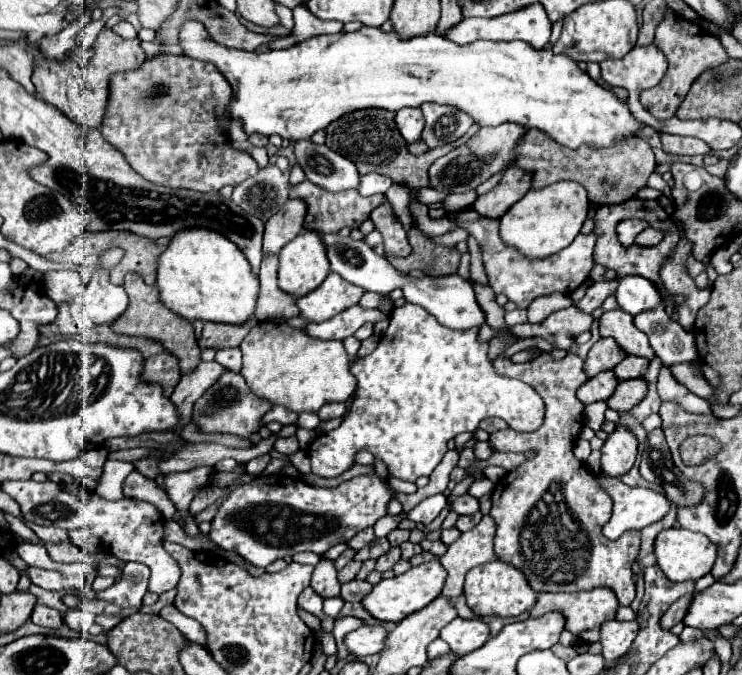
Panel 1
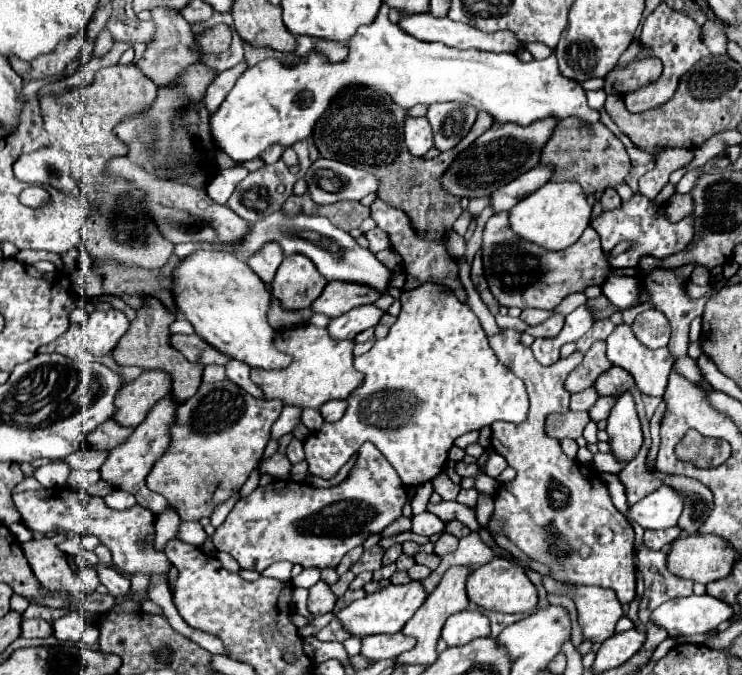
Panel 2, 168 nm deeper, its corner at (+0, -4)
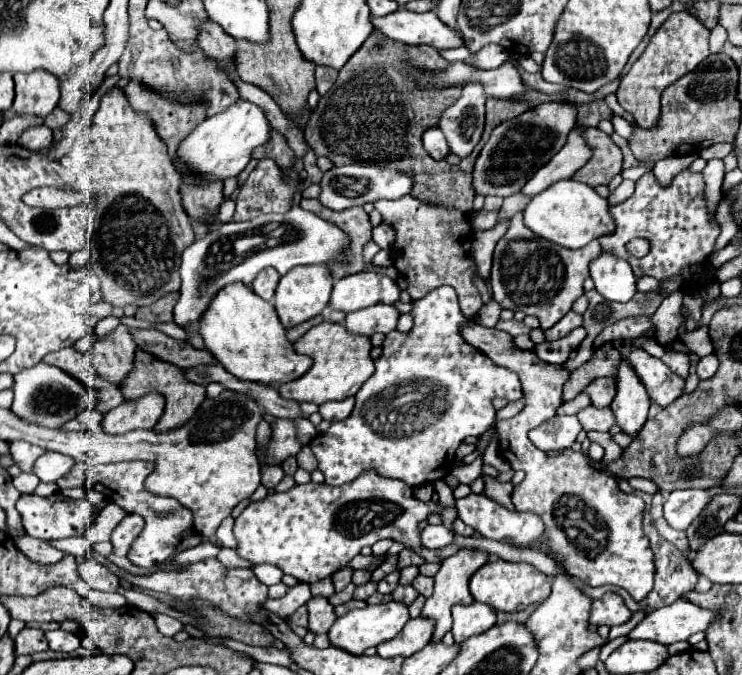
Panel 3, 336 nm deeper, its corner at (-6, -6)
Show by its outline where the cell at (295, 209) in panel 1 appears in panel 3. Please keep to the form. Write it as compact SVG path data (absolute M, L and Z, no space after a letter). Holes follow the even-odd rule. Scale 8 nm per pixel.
M265 269L265 271L259 273L259 277L253 281L251 289L253 289L253 293L257 293L261 299L271 301L273 295L275 295L277 283L279 283L279 273L275 273L275 269Z

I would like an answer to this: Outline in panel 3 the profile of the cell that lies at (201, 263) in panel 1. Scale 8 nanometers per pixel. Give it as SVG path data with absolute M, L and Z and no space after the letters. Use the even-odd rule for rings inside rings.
M227 285L223 293L217 293L211 309L203 315L203 321L199 321L199 335L213 357L241 381L283 385L299 379L313 365L311 357L295 353L275 307L261 297L255 297L255 293L243 285Z

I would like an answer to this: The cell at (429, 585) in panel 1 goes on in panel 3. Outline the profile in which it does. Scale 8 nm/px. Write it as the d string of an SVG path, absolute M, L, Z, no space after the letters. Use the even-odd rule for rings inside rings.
M391 601L391 603L381 603L381 605L367 605L363 609L353 609L347 615L339 617L327 635L329 635L329 643L333 647L343 649L351 655L363 655L365 649L391 641L403 629L403 625L407 621L409 621L409 611L407 611L407 605L403 605L403 603Z

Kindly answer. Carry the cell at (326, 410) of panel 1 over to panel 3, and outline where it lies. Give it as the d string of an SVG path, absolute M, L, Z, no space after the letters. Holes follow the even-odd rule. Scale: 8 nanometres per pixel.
M347 397L347 399L343 399L343 401L329 401L329 403L325 403L323 407L319 407L319 413L321 413L321 417L325 419L325 421L339 421L339 419L345 419L345 417L349 417L351 415L351 411L353 411L353 405L355 405L355 397Z

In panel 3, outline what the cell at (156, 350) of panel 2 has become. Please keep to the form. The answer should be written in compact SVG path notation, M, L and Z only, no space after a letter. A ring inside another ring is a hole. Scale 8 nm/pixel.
M137 351L135 353L135 367L127 375L127 379L123 381L121 393L123 393L125 401L135 401L137 397L143 397L143 395L147 395L151 391L161 393L165 397L165 401L167 401L165 413L163 413L163 417L159 419L159 425L157 425L159 427L157 433L165 433L169 429L183 427L193 417L193 413L199 409L199 405L205 401L205 387L189 383L185 379L185 371L183 369L179 369L175 365L167 365L165 361L155 361L155 357L151 357L149 353Z

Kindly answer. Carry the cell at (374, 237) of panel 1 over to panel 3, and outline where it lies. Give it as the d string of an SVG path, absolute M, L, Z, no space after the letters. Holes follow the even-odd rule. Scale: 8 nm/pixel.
M381 223L373 229L373 241L381 247L381 249L391 249L393 241L395 241L395 229L389 223Z

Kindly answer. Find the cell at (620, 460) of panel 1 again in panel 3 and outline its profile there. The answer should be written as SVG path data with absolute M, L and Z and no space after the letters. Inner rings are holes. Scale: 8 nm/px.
M627 361L619 363L615 373L615 385L617 395L611 403L611 411L615 413L621 429L629 435L635 435L639 427L643 427L643 421L647 419L651 399L641 379Z

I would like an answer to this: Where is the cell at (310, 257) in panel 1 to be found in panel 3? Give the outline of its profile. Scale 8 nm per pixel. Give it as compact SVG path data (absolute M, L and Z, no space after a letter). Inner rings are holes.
M303 265L283 275L273 297L273 305L283 327L291 329L303 321L309 321L315 315L321 315L321 311L329 305L331 289L333 289L333 277L325 265Z

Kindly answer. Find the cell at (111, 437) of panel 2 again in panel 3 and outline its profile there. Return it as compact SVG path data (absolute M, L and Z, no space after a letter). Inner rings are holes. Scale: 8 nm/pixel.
M83 411L79 413L79 417L71 419L69 423L63 423L62 429L67 431L91 431L91 433L99 433L101 431L101 419L103 415L99 411Z

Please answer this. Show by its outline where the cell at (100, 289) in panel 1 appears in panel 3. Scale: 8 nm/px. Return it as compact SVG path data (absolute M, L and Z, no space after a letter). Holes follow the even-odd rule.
M121 325L105 341L97 341L93 345L91 349L93 369L101 379L121 385L127 373L133 369L135 351L137 345L135 341L131 341L129 329Z

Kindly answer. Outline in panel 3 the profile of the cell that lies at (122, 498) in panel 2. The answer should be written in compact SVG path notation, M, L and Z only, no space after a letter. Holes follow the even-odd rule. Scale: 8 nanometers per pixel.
M109 502L98 514L95 521L85 529L85 537L95 543L95 541L109 541L113 529L127 515L117 504Z

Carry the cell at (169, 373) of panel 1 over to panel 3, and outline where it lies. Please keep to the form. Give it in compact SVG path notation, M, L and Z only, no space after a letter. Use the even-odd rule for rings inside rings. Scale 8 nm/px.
M149 393L137 401L121 403L119 407L111 409L103 417L101 427L109 435L123 435L135 429L153 429L155 423L161 419L163 409L165 409L163 397L157 393Z

